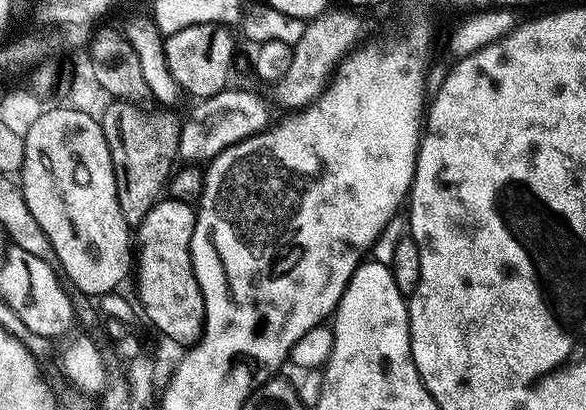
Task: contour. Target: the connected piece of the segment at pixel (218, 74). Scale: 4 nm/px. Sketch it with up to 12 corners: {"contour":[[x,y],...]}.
{"contour":[[192,24],[165,38],[167,68],[200,100],[230,85],[234,31]]}

